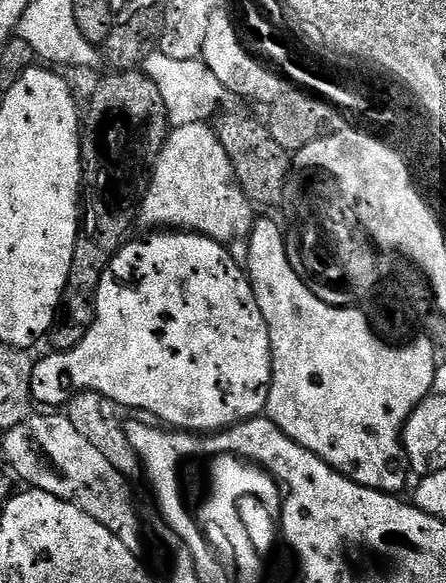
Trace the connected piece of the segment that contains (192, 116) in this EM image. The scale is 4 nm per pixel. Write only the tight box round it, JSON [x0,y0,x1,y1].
[143,49,231,127]

